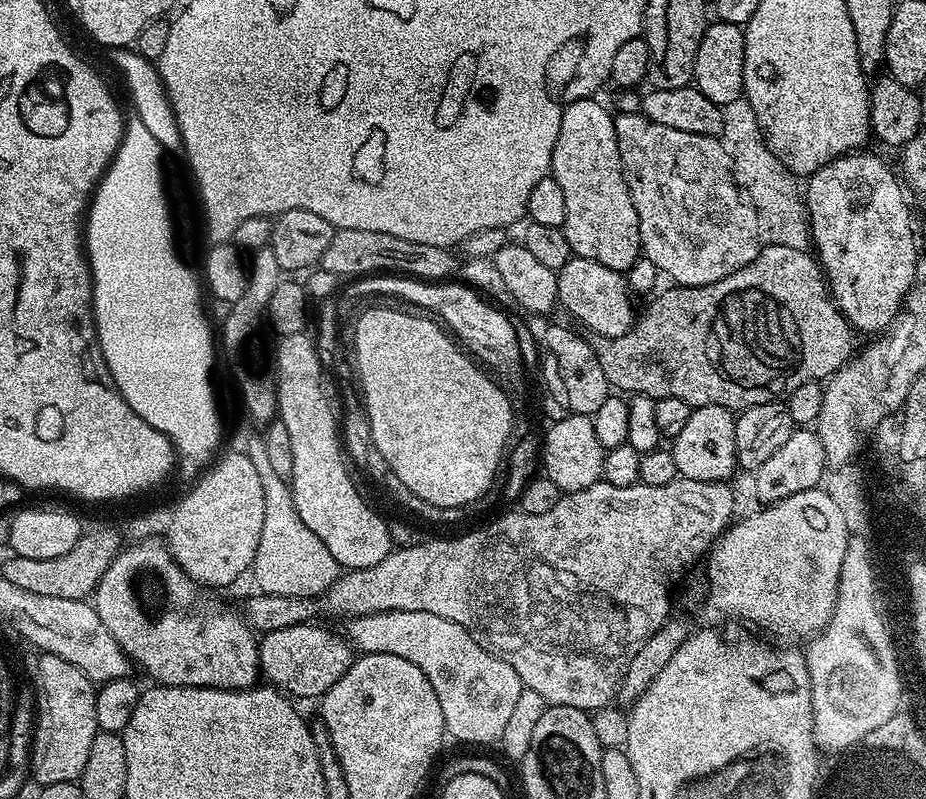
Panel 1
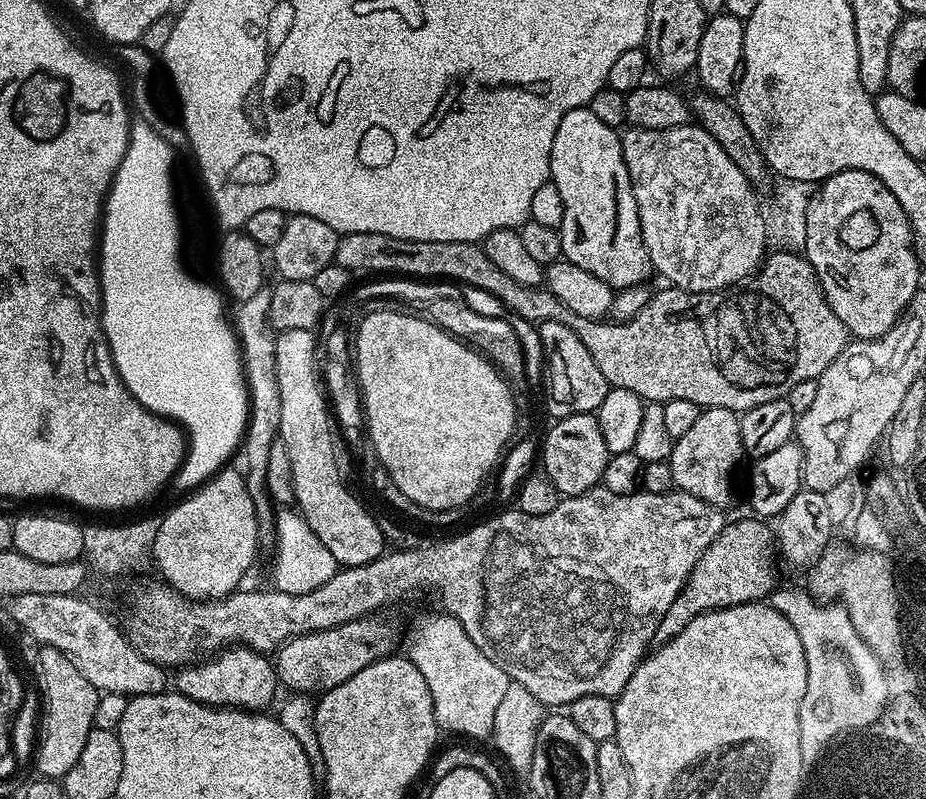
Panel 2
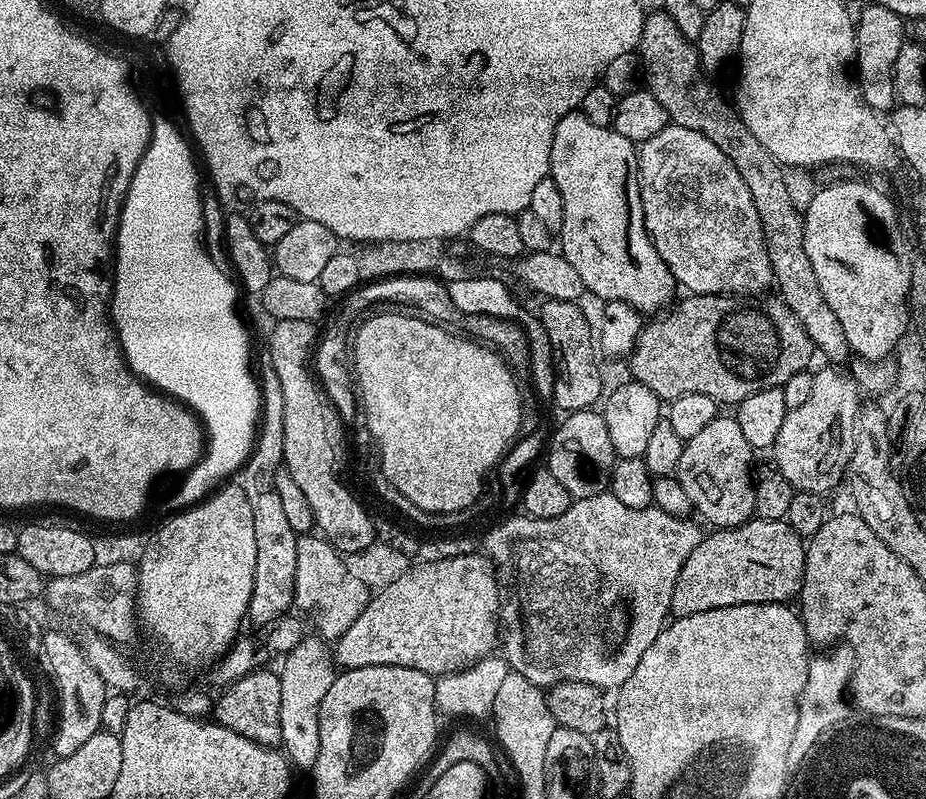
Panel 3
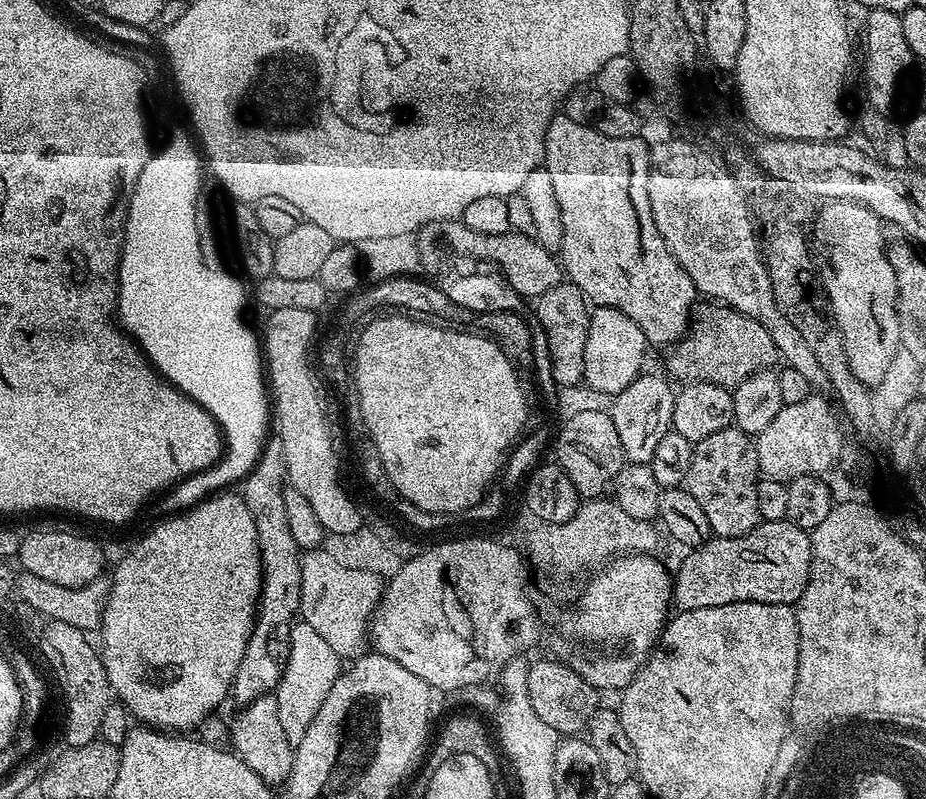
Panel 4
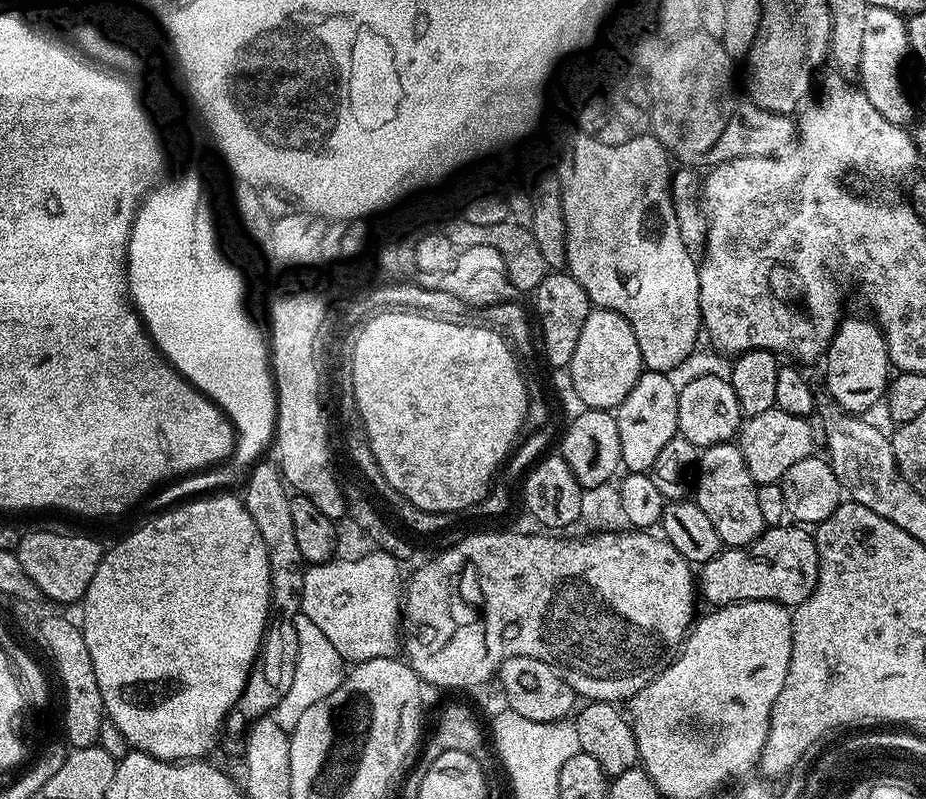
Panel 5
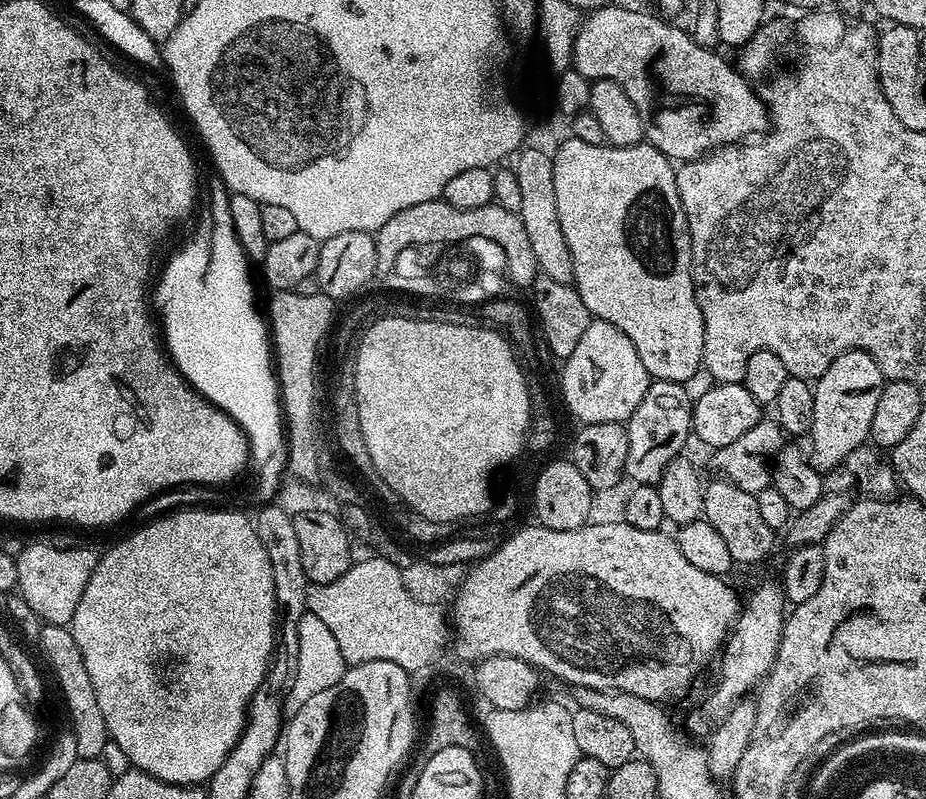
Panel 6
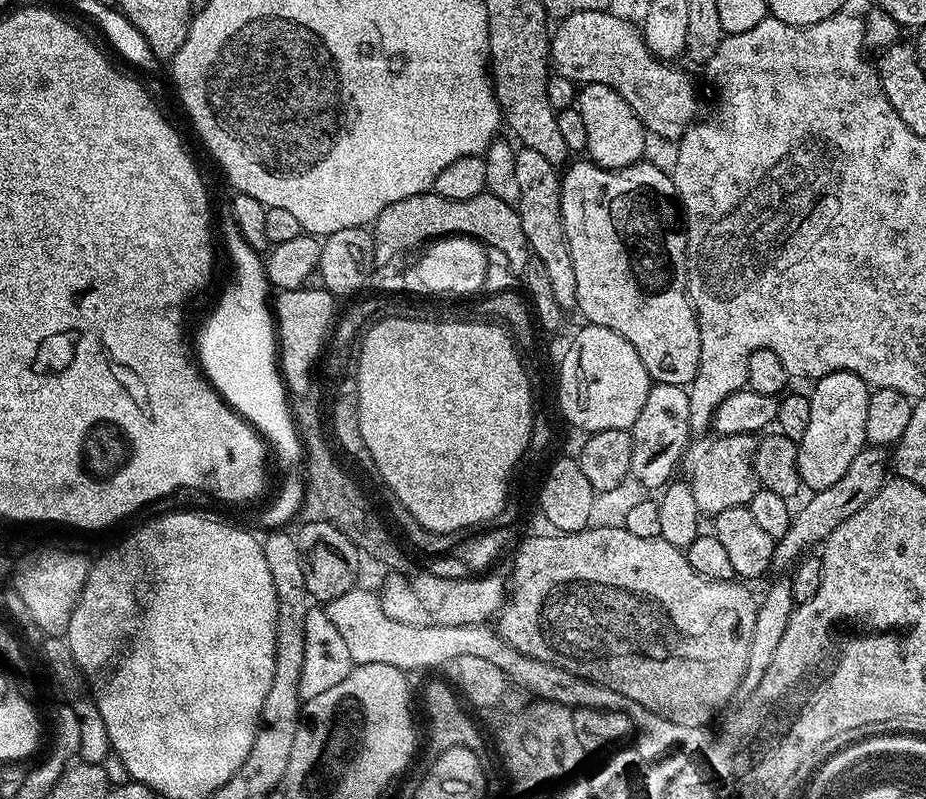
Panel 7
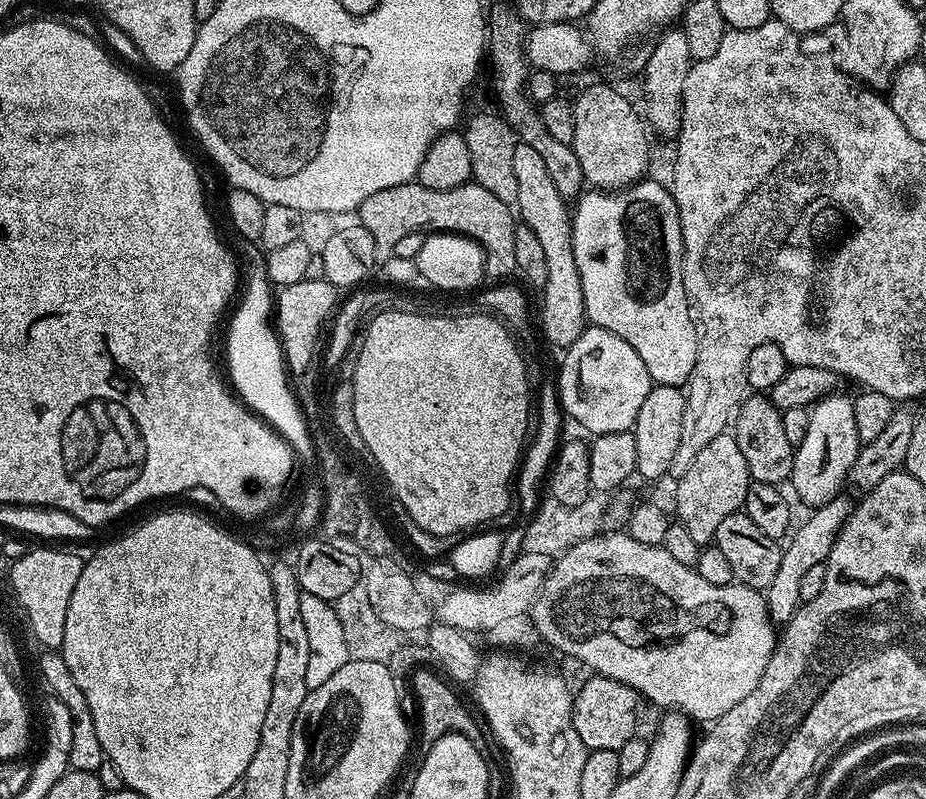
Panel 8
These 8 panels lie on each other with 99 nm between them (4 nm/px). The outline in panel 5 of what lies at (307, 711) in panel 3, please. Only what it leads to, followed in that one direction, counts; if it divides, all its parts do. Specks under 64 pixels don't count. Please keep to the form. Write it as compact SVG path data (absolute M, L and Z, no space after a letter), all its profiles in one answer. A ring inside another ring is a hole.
M303 614L297 615L294 630L298 630L298 662L294 666L294 679L274 713L278 726L282 726L282 730L288 733L292 733L294 726L298 726L302 714L306 714L310 706L322 702L322 698L330 698L330 694L334 694L334 690L342 686L346 675L346 661L338 654L338 650L334 650L334 645L326 639L326 634L322 634L322 630L318 630L318 626L310 622L310 618Z

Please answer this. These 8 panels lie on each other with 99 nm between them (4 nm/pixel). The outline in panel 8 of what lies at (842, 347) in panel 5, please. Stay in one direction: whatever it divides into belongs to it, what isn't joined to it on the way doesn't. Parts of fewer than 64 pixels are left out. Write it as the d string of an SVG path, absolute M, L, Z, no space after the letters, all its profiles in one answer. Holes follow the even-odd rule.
M840 395L823 396L817 404L811 405L806 438L794 448L790 485L804 504L819 506L841 495L843 488L840 487L845 487L850 466L854 466L854 458L860 452L858 430L854 427L853 397Z

